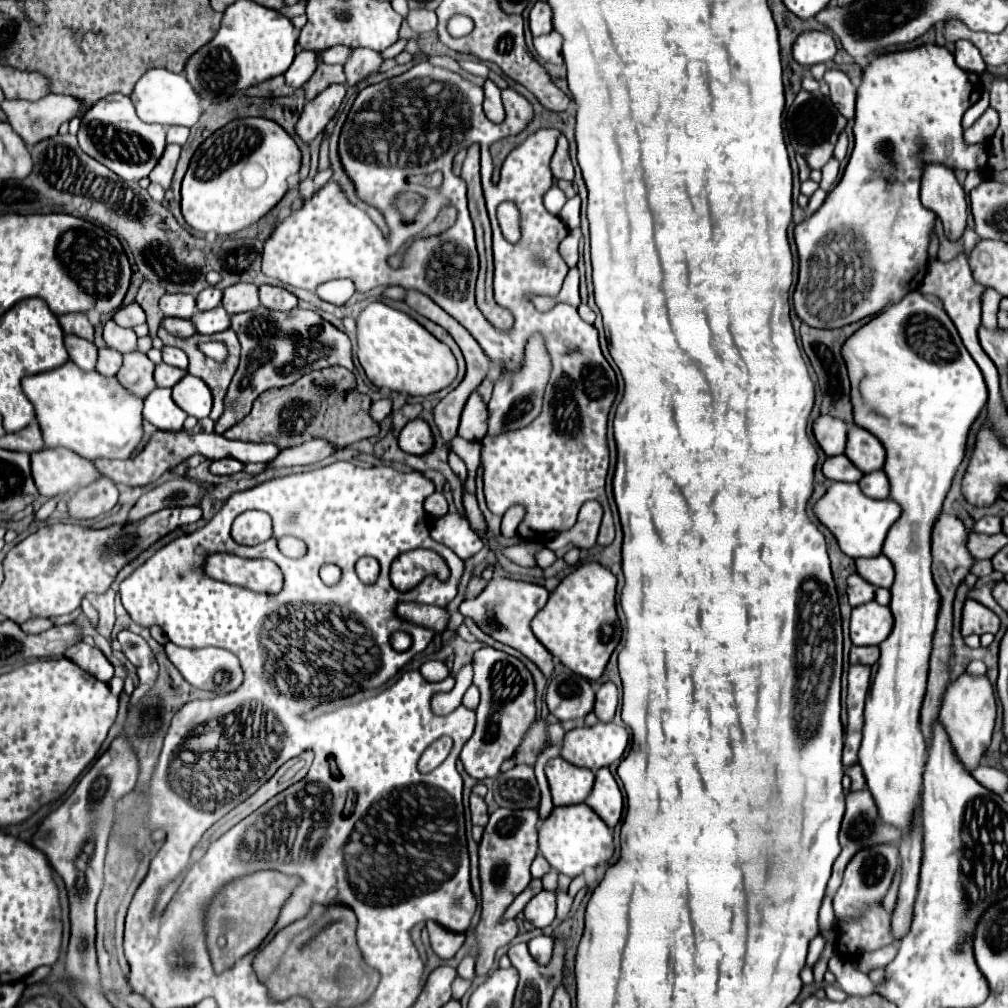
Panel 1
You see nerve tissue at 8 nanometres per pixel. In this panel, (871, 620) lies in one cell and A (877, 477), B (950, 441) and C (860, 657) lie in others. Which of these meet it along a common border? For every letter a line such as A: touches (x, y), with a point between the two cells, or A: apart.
A: apart
B: touches (892, 626)
C: touches (865, 645)

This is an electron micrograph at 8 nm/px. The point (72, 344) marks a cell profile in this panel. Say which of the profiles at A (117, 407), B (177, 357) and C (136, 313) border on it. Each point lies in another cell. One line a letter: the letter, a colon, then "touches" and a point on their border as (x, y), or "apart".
A: touches (79, 367)
B: apart
C: apart

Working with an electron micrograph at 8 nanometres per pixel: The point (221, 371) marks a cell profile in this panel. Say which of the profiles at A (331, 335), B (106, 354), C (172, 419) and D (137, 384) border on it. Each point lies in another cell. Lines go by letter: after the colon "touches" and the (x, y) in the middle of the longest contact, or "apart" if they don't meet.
A: touches (233, 373)
B: apart
C: apart
D: apart

